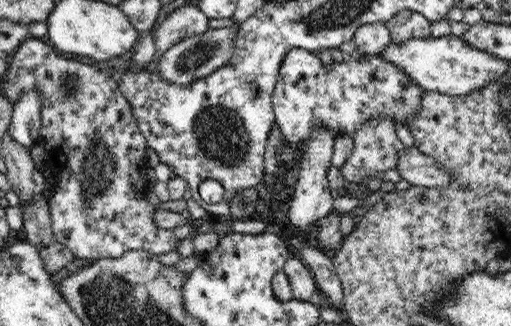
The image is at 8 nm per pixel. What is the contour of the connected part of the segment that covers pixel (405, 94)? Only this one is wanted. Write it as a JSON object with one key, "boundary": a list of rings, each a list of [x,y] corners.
{"boundary":[[[295,48],[285,54],[279,76],[272,96],[275,124],[282,130],[284,140],[294,146],[306,140],[318,125],[328,127],[335,137],[353,137],[366,121],[382,116],[407,126],[407,120],[418,114],[425,92],[380,55],[346,56],[342,62],[326,66],[314,52]]]}

